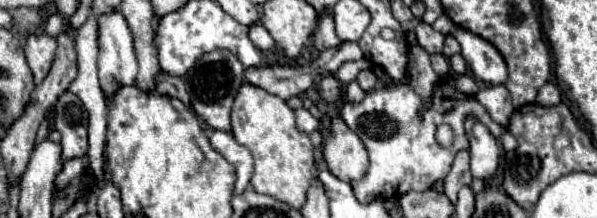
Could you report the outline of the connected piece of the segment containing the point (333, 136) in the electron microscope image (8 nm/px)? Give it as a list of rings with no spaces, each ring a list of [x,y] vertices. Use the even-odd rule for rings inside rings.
[[[340,115],[332,117],[326,129],[324,159],[342,181],[360,181],[368,171],[368,149]]]

